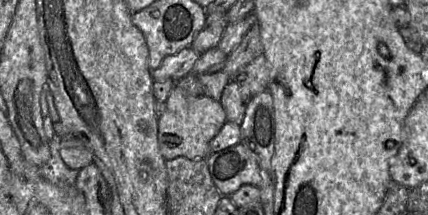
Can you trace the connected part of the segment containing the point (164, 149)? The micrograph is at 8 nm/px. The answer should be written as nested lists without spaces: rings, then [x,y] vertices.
[[[175,85],[165,103],[166,108],[158,117],[158,143],[163,158],[206,159],[210,141],[227,121],[221,102],[205,95],[191,94]]]

